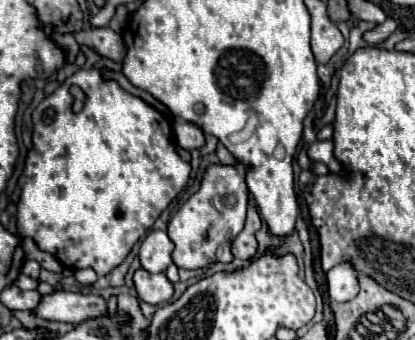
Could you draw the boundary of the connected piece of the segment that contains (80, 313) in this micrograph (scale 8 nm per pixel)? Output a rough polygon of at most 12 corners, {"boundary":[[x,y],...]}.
{"boundary":[[54,292],[34,312],[46,320],[80,324],[104,316],[96,294]]}

